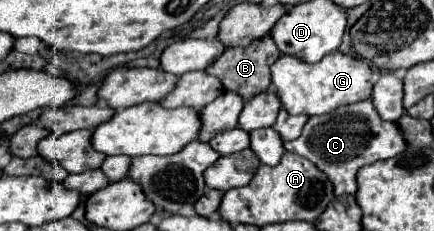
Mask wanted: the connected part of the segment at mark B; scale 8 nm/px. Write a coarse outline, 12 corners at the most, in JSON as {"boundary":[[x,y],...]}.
{"boundary":[[264,36],[248,48],[226,48],[206,72],[242,100],[270,86],[280,56]]}

